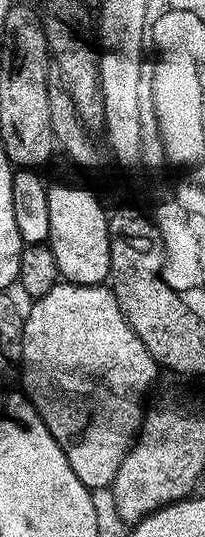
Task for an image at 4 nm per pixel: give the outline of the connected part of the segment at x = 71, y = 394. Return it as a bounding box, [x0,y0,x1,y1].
[21,282,161,490]

